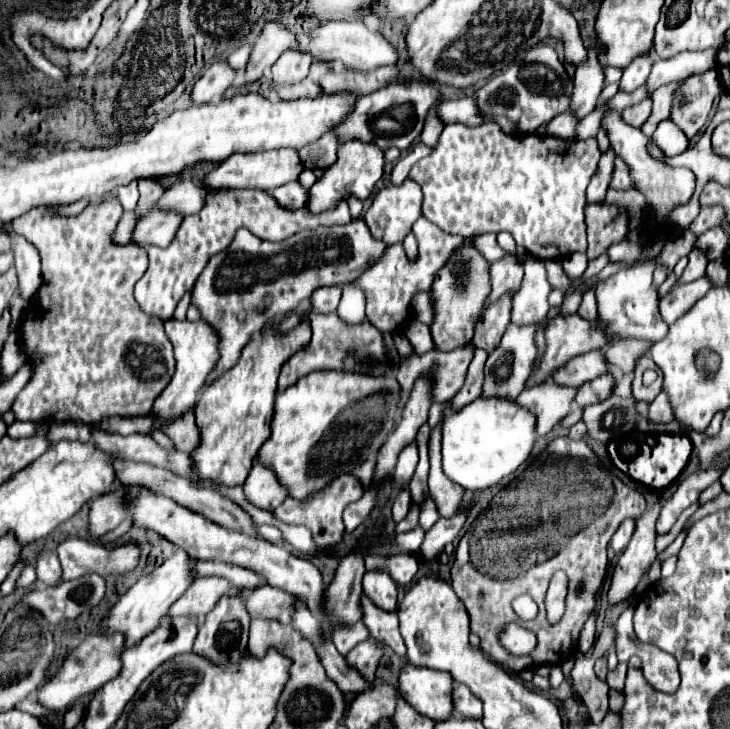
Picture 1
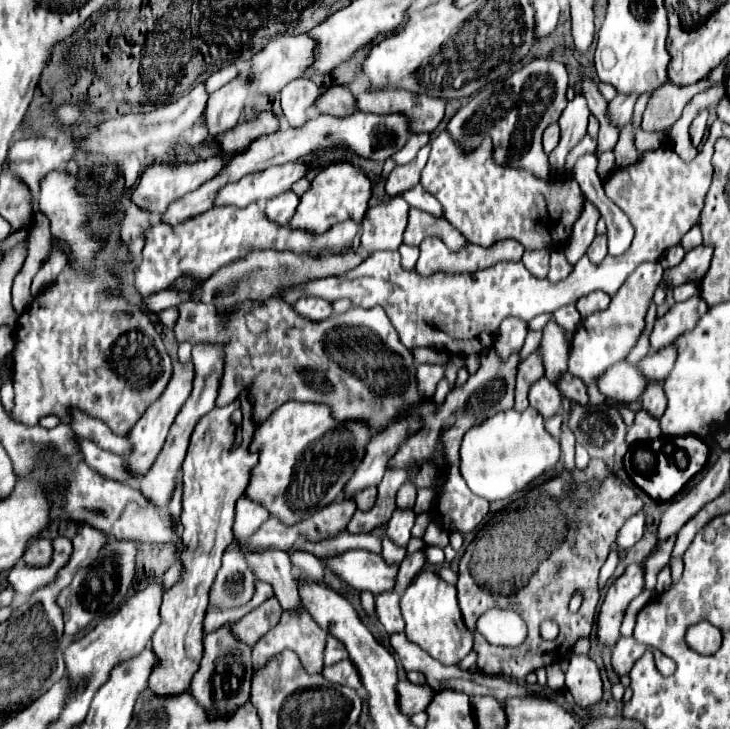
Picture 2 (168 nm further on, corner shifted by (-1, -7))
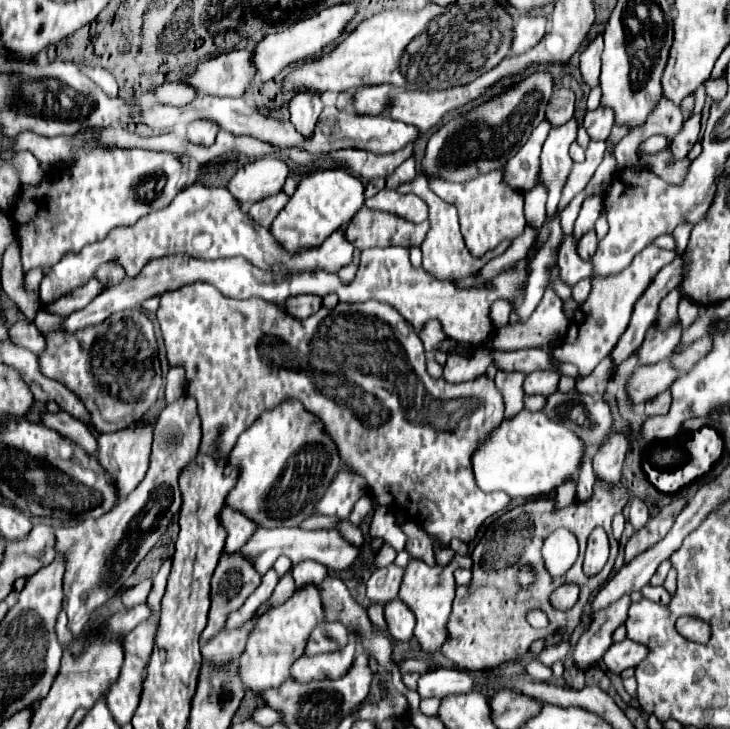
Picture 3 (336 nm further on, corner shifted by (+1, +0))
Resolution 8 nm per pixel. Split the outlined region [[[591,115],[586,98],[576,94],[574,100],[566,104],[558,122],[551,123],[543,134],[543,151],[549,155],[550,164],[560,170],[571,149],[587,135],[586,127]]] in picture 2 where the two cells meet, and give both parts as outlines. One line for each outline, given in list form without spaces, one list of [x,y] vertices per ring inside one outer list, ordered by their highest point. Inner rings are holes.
[[[576,94],[574,100],[566,104],[559,119],[560,139],[557,147],[550,153],[549,160],[552,167],[560,170],[566,162],[571,149],[587,135],[586,127],[591,115],[586,98],[583,94]]]
[[[558,122],[551,123],[544,131],[543,134],[543,151],[546,155],[550,156],[552,150],[557,147],[557,142],[560,139],[560,129]]]

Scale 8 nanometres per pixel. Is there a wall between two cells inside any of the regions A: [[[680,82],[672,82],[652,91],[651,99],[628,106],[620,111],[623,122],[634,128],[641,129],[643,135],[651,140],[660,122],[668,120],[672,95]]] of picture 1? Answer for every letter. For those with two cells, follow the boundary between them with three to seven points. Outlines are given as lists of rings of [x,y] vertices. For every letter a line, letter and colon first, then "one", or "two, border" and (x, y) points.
A: two, border (650, 99), (650, 113), (641, 128)

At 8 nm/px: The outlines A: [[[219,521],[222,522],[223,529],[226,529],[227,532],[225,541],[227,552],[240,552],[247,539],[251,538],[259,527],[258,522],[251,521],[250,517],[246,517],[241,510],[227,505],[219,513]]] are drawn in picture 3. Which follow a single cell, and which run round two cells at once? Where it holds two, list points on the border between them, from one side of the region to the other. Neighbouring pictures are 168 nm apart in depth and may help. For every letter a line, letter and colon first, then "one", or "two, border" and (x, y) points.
A: one

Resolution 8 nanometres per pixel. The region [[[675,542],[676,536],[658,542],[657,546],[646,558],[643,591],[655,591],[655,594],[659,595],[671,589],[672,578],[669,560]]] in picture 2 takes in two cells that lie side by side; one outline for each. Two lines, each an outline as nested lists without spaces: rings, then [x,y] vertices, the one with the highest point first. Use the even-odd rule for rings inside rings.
[[[676,536],[670,537],[666,541],[658,542],[657,546],[655,546],[651,554],[646,558],[643,591],[655,591],[658,573],[664,568],[664,565],[669,564],[675,542]]]
[[[669,564],[664,565],[664,568],[660,570],[657,576],[657,585],[655,586],[655,594],[663,594],[668,589],[671,589],[671,566]]]

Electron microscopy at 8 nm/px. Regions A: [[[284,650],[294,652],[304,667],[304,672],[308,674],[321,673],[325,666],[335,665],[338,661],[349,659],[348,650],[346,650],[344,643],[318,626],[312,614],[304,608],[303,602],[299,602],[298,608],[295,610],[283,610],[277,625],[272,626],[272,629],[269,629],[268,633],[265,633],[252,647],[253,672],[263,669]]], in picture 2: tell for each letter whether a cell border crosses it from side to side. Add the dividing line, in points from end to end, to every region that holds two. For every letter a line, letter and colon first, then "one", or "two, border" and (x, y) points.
A: two, border (329, 634), (325, 638), (322, 652), (322, 663), (324, 666)

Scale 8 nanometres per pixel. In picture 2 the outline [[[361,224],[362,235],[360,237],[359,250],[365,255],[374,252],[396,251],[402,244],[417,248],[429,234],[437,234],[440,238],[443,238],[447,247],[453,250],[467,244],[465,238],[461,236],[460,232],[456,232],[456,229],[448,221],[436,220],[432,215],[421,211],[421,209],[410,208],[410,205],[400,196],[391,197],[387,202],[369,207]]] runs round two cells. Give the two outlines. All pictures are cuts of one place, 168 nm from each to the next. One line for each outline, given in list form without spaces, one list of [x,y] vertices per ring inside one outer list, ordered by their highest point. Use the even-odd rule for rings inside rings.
[[[400,196],[369,207],[362,219],[359,250],[367,254],[396,251],[403,244],[410,205]]]
[[[411,208],[408,211],[403,244],[417,248],[429,234],[437,234],[440,238],[443,238],[447,247],[453,250],[467,244],[465,238],[461,236],[460,232],[456,232],[456,229],[448,221],[436,220],[432,215],[421,211],[421,209]]]

